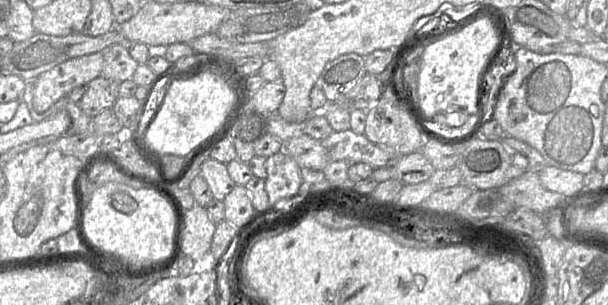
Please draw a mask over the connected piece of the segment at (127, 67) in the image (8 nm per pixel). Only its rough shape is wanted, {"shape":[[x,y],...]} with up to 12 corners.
{"shape":[[126,46],[101,51],[101,76],[122,82],[131,79],[139,63]]}

